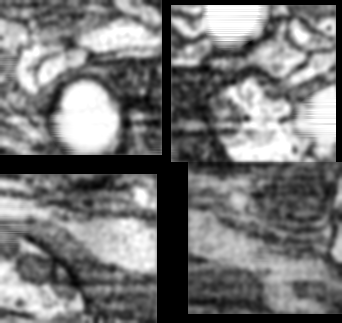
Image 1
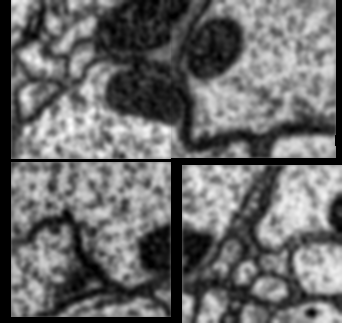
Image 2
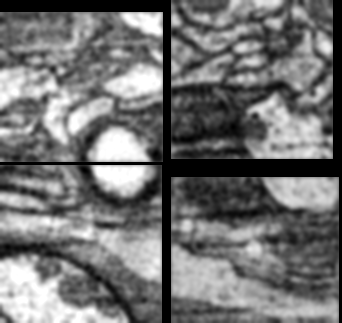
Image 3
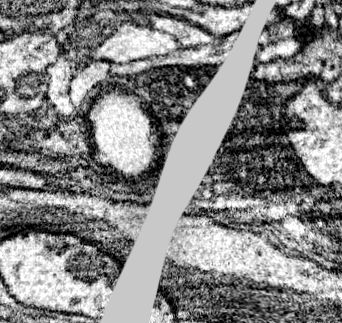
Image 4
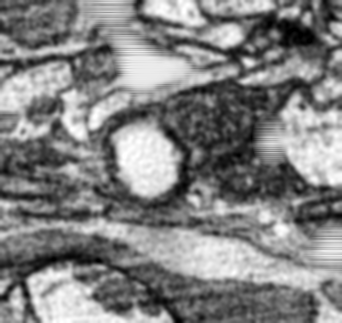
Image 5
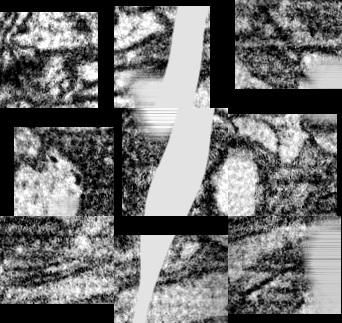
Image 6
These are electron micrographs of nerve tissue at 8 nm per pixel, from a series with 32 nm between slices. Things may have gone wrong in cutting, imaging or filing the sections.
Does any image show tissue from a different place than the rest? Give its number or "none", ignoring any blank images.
2

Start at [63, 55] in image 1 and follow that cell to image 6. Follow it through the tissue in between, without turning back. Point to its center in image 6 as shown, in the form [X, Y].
[247, 130]

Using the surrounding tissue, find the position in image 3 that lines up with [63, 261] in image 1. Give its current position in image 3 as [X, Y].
[104, 279]

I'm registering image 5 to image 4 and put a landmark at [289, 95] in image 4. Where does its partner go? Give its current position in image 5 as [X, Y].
[273, 97]

